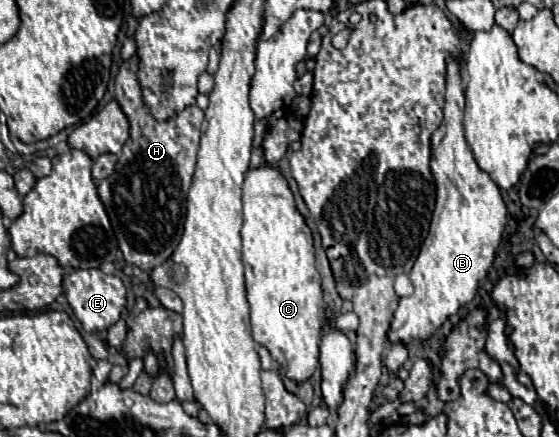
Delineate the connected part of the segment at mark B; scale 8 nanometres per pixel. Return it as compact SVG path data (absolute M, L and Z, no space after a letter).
M450 58L444 122L432 136L430 168L436 178L436 208L432 214L430 232L410 272L414 294L400 298L388 330L388 340L392 344L408 344L410 340L430 338L450 316L458 314L464 304L474 300L480 282L486 278L488 268L494 262L494 254L502 242L502 232L506 226L508 212L500 190L490 176L478 168L464 138L464 90L458 70L458 62Z

